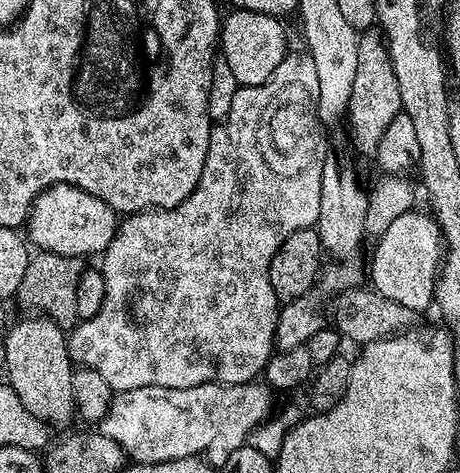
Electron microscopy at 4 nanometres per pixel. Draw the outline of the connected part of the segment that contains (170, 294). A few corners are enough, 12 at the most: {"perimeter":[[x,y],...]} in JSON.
{"perimeter":[[318,72],[237,86],[67,336],[113,392],[251,383],[315,228]]}

